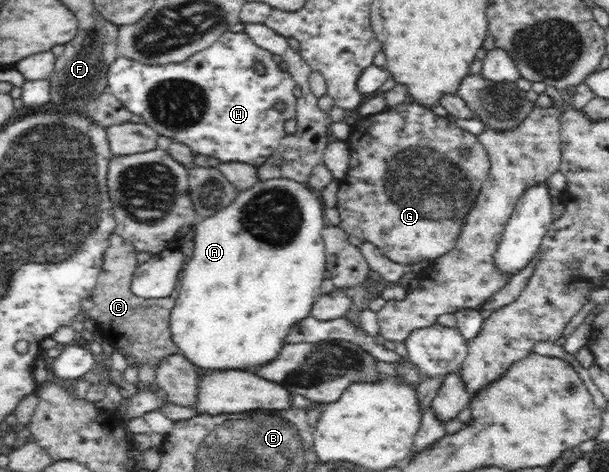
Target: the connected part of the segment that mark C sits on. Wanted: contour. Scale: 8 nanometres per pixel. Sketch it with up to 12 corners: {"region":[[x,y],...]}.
{"region":[[110,234],[83,312],[136,368],[178,352],[174,295],[131,289],[136,249]]}

